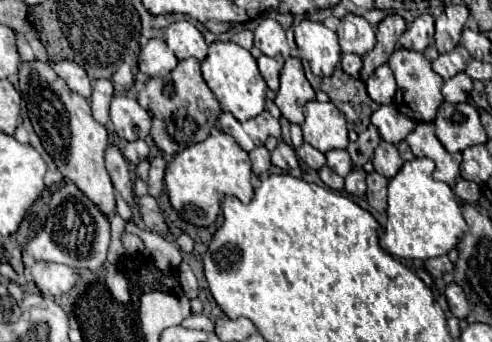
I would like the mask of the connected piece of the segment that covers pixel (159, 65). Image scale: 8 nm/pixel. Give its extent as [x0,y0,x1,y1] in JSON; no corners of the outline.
[140,39,178,77]

